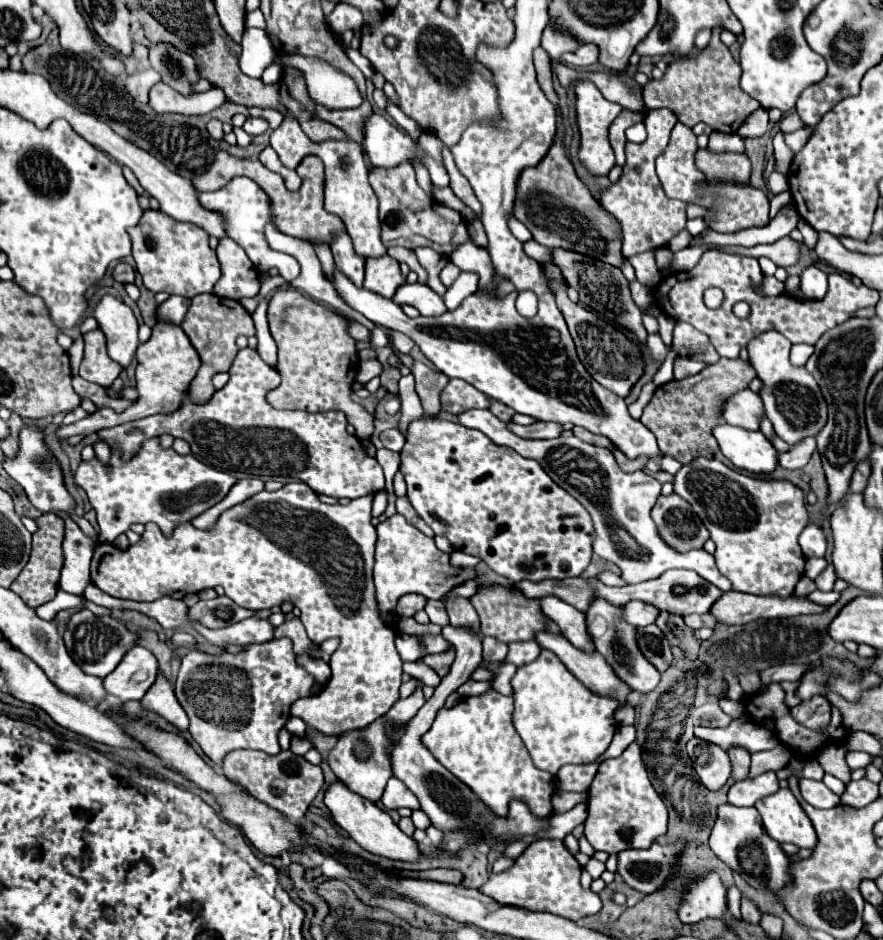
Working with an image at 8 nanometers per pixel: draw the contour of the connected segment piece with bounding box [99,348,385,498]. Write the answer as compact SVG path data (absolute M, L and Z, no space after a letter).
M239 350L229 382L213 394L207 404L193 404L185 396L183 406L173 414L157 414L133 420L111 430L101 430L99 438L109 446L119 446L123 460L129 460L141 448L143 440L171 434L189 442L195 458L231 472L269 478L295 478L309 484L315 492L333 498L361 498L385 490L383 468L369 456L357 436L351 436L345 426L343 412L299 412L275 410L267 402L267 392L279 386L279 372L265 364L257 350Z

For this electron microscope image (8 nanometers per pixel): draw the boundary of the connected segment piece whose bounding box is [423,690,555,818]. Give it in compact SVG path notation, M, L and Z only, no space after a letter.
M495 690L463 698L457 706L437 712L431 730L423 736L423 744L451 774L467 784L493 814L507 816L509 802L523 800L533 816L547 818L553 812L551 796L555 792L555 778L533 764L521 736L511 724L511 704L511 696L503 696Z

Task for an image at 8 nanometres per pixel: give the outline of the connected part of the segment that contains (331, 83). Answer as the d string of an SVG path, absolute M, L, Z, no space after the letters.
M279 54L275 64L281 68L297 68L305 74L309 98L327 110L347 110L363 104L363 94L345 72L333 68L325 60L301 54Z

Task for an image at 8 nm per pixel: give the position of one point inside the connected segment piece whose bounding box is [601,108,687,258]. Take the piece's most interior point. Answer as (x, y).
(637, 201)

